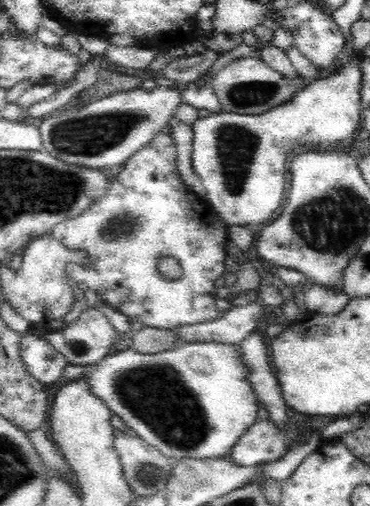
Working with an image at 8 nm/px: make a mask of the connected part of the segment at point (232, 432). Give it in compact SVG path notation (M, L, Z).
M214 342L184 343L172 350L154 354L117 351L114 355L104 356L89 375L89 391L103 401L112 414L118 415L142 441L171 460L226 457L248 427L260 419L260 405L252 384L246 378L248 366L244 364L242 354L238 344Z

